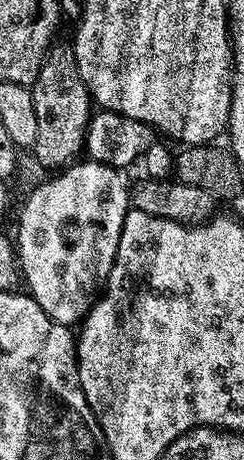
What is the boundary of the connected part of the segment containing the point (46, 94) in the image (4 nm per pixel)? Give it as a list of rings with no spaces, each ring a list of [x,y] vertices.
[[[52,45],[47,51],[29,87],[33,96],[33,113],[37,116],[37,140],[33,153],[36,160],[48,166],[51,172],[74,163],[84,153],[83,141],[93,113],[91,92],[85,88],[79,75],[75,51],[70,45],[59,45]]]

